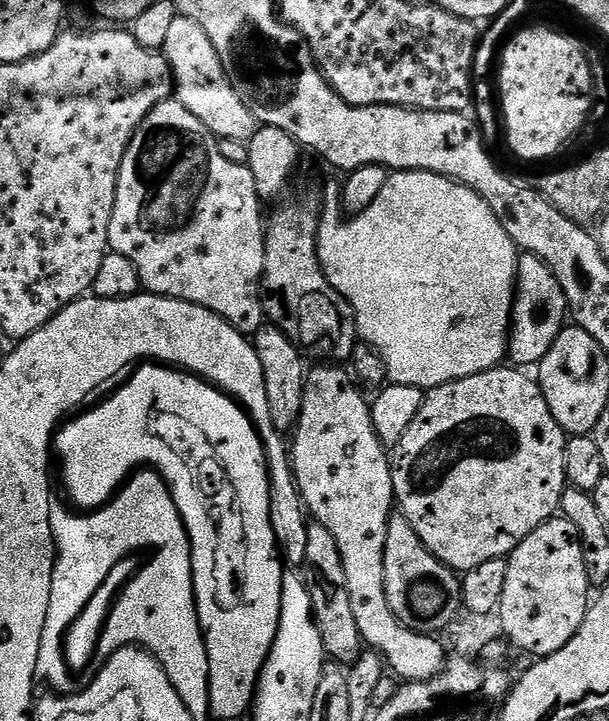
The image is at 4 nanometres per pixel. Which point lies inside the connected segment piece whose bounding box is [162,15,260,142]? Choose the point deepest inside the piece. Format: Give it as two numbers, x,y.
202,84

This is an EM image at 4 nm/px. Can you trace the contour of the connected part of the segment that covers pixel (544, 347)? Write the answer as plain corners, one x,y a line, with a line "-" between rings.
521,255
516,265
516,287
512,302
512,327
508,333
507,359
516,366
539,365
566,327
564,319
569,319
569,316
566,294
558,278
554,278
554,274
548,269
548,265
539,256

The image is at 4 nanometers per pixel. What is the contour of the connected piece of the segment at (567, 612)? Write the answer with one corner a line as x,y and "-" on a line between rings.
550,519
522,540
507,561
506,590
502,593
499,610
503,635
516,648
533,652
536,658
562,650
562,646
578,634
590,603
580,531
574,522

